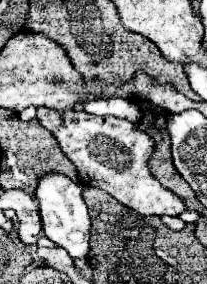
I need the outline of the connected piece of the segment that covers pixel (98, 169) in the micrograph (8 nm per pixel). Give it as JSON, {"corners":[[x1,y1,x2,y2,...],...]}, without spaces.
{"corners":[[38,108,36,118,54,134,62,152,74,162,78,178,84,186,96,186,108,192,120,204,136,210,142,216,178,216,186,210,184,200,172,194,172,190,166,190,156,176,152,176,148,160,154,152,154,140,146,132,138,130,136,124,116,116,94,116,84,110,58,112,50,108]]}

